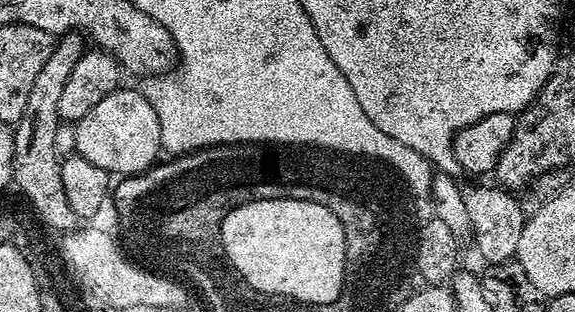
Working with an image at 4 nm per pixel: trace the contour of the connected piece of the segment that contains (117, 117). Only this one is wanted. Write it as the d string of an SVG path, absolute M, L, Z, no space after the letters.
M117 89L102 97L86 117L78 120L75 128L75 154L94 161L98 169L106 169L116 177L131 177L149 170L157 162L156 154L162 151L158 117L148 98L136 89Z

